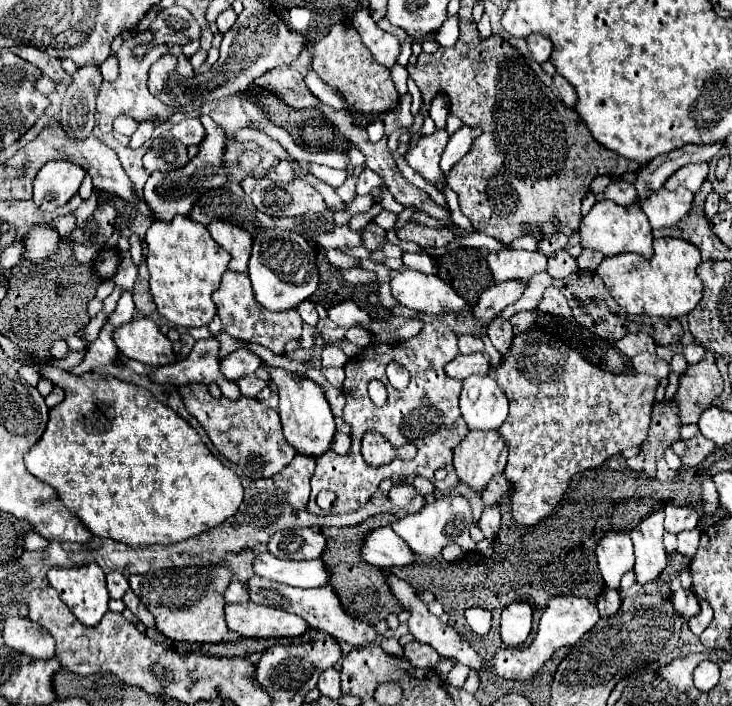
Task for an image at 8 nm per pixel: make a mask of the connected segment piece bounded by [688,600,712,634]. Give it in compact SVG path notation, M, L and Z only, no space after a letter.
M700 600L700 612L688 620L688 628L690 628L694 634L700 634L700 632L708 626L710 620L712 620L712 608L708 606L706 600Z

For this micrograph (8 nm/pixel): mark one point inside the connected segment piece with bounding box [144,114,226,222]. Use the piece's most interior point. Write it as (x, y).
(176, 193)

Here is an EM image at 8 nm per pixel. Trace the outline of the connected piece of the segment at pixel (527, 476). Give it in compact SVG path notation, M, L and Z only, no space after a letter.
M528 330L514 336L508 356L498 368L490 370L490 376L504 388L510 400L510 414L500 426L500 432L510 446L504 474L516 486L512 496L512 516L522 526L534 526L546 518L562 500L562 494L576 472L596 468L620 450L640 446L646 440L658 380L630 370L618 374L606 372L598 364L594 366L588 362L576 348L542 330Z

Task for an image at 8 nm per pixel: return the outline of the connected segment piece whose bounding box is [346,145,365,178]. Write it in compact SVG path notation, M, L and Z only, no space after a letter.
M352 145L348 151L348 155L350 162L346 168L346 171L347 171L347 178L351 178L354 171L354 165L362 164L365 161L365 158L362 155L362 153L356 148L354 148L354 146Z

